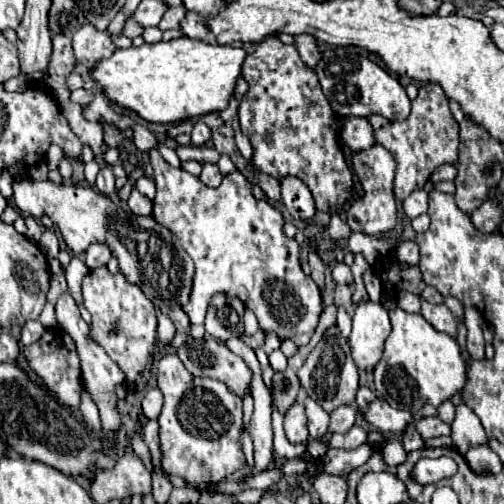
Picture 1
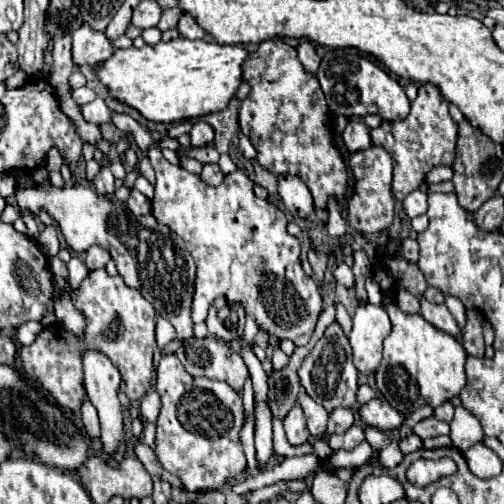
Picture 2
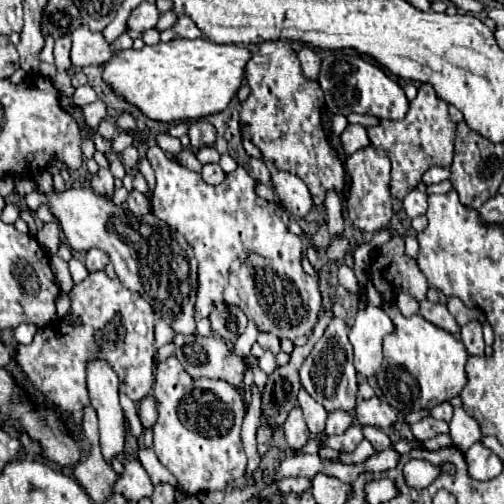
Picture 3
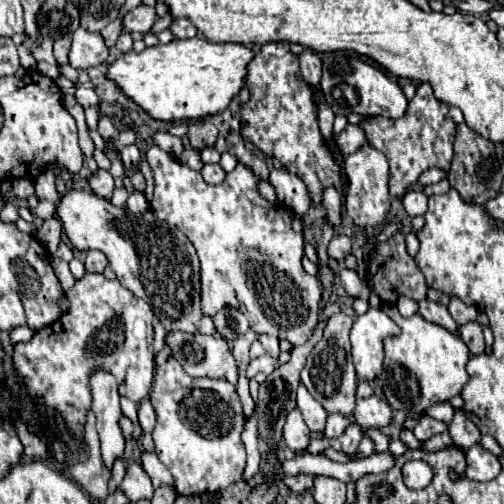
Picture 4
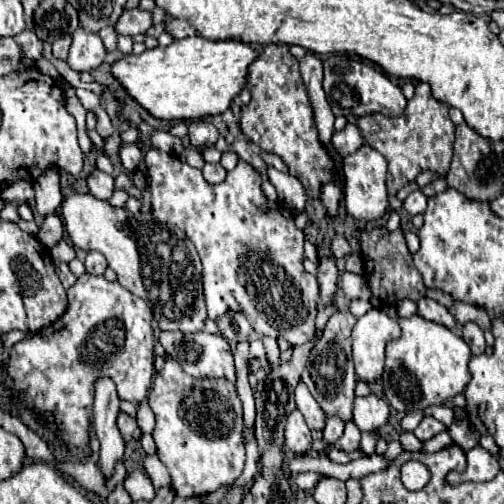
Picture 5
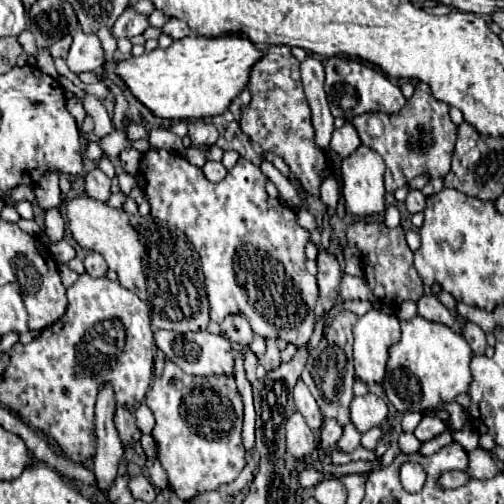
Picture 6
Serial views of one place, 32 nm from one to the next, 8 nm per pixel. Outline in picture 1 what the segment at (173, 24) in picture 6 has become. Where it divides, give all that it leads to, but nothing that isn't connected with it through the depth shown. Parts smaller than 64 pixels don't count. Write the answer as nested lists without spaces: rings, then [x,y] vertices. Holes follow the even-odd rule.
[[[188,12],[184,20],[180,22],[180,30],[186,38],[204,38],[208,34],[208,26],[202,22],[202,18],[194,12]]]

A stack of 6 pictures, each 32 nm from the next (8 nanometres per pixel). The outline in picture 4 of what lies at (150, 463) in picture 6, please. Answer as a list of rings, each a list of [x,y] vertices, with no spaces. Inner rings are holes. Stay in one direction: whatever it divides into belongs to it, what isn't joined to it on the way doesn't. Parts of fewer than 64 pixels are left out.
[[[144,452],[144,454],[142,454],[142,466],[144,466],[146,474],[150,476],[154,488],[164,486],[164,484],[168,484],[168,486],[174,484],[172,474],[168,472],[168,468],[164,468],[164,464],[158,460],[156,454],[152,454],[152,452]]]

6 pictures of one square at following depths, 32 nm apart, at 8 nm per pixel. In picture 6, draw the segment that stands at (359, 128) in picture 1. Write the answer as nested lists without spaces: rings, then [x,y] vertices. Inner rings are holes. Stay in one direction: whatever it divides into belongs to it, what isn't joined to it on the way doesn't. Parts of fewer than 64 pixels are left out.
[[[344,124],[342,128],[334,130],[332,140],[330,140],[330,150],[336,152],[340,158],[350,156],[358,146],[360,146],[360,138],[352,124]]]

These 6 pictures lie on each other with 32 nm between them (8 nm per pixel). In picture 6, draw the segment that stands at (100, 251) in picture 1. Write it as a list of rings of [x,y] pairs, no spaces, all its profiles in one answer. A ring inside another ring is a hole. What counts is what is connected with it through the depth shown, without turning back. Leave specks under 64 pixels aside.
[[[90,252],[84,258],[84,266],[86,266],[86,274],[90,274],[92,278],[104,278],[108,272],[108,266],[98,252]]]

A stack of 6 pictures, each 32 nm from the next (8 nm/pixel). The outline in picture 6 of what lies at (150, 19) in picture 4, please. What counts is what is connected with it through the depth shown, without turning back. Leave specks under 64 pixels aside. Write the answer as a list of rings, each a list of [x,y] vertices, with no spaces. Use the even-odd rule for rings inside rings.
[[[126,8],[120,18],[116,20],[116,24],[110,28],[112,36],[118,38],[132,38],[142,34],[148,28],[148,18],[140,16],[138,12],[134,12],[134,8]]]

